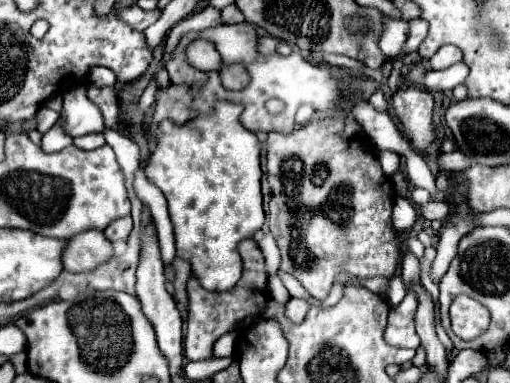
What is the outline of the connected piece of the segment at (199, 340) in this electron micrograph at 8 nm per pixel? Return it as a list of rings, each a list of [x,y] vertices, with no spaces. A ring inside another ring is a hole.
[[[246,238],[238,244],[240,256],[244,260],[244,274],[234,286],[232,292],[208,292],[204,290],[194,276],[188,280],[188,320],[186,320],[186,338],[184,338],[184,354],[188,360],[210,360],[214,342],[230,332],[236,322],[248,318],[248,316],[258,316],[270,294],[268,294],[268,274],[264,270],[264,256],[258,248],[258,244],[252,238]]]

